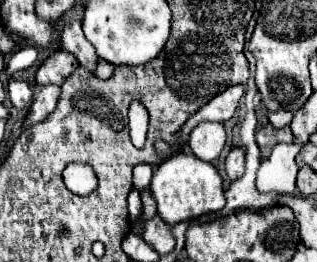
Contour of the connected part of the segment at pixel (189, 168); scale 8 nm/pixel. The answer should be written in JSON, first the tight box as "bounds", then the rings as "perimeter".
{"bounds":[152,154,224,226],"perimeter":[[[176,154],[168,160],[164,160],[156,170],[152,178],[152,194],[158,204],[158,216],[166,220],[166,224],[174,226],[178,222],[208,214],[208,212],[218,212],[224,208],[224,188],[222,188],[222,178],[218,170],[204,160],[198,160],[194,154]]]}

